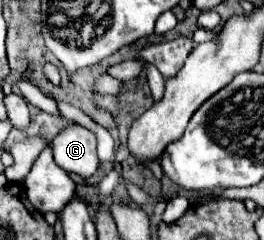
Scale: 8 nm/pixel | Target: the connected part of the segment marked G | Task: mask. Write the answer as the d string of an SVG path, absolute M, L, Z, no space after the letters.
M68 125L60 131L54 141L54 161L68 173L76 173L82 179L90 179L98 167L100 159L96 155L96 135L82 125Z

